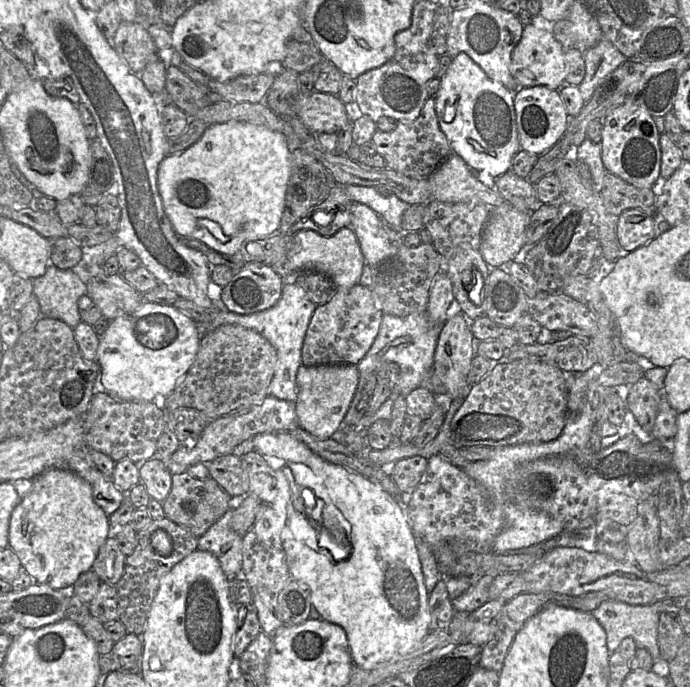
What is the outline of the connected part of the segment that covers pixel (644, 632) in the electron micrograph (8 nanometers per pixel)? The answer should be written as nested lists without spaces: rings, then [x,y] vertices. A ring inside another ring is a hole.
[[[605,599],[591,614],[601,624],[606,633],[606,644],[609,655],[616,652],[623,639],[632,638],[637,648],[648,650],[656,668],[660,668],[663,660],[658,646],[659,606],[661,601],[652,605],[630,605],[620,601]]]

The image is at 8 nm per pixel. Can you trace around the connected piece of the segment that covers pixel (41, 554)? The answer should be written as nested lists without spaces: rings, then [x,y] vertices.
[[[51,468],[32,480],[30,492],[12,511],[8,547],[19,558],[22,570],[28,573],[35,583],[68,592],[81,574],[92,569],[100,547],[111,534],[109,516],[94,502],[91,485],[67,469]]]

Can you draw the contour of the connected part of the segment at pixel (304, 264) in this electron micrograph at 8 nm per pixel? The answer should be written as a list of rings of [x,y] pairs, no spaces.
[[[348,226],[333,236],[325,237],[313,230],[301,230],[293,236],[293,246],[288,253],[294,273],[312,269],[330,277],[337,289],[348,289],[356,284],[362,274],[365,259],[354,230]]]

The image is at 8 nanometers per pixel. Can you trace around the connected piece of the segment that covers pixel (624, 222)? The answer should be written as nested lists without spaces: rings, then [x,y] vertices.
[[[630,208],[618,215],[616,234],[619,245],[632,252],[646,245],[656,236],[654,219],[640,208]]]

